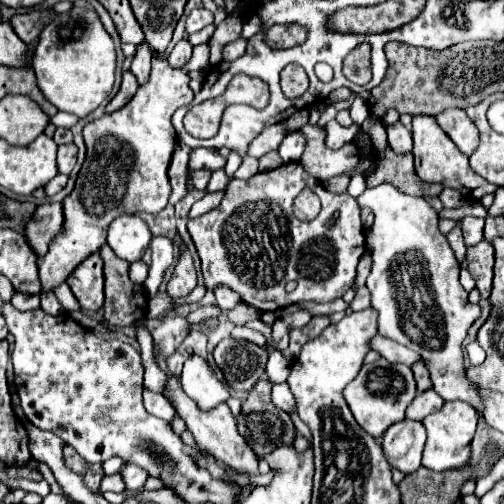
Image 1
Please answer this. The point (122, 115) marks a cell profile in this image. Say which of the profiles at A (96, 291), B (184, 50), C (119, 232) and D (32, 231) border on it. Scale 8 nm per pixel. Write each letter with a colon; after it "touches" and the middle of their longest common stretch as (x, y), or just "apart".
A: touches (79, 264)
B: touches (185, 64)
C: touches (117, 217)
D: touches (56, 235)

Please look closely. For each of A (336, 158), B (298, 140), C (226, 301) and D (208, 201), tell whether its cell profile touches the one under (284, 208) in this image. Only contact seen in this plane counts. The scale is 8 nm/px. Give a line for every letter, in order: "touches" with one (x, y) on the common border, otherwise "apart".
A: touches (308, 173)
B: touches (291, 162)
C: touches (231, 289)
D: touches (211, 209)

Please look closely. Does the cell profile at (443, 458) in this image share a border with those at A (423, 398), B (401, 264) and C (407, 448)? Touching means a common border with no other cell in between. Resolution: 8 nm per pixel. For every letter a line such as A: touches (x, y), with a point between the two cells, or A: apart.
A: touches (434, 411)
B: touches (467, 401)
C: touches (424, 443)

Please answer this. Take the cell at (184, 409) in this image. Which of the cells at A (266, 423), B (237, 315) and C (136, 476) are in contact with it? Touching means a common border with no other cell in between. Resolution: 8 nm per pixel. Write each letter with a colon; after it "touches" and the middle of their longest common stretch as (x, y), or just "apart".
A: touches (245, 440)
B: apart
C: apart

